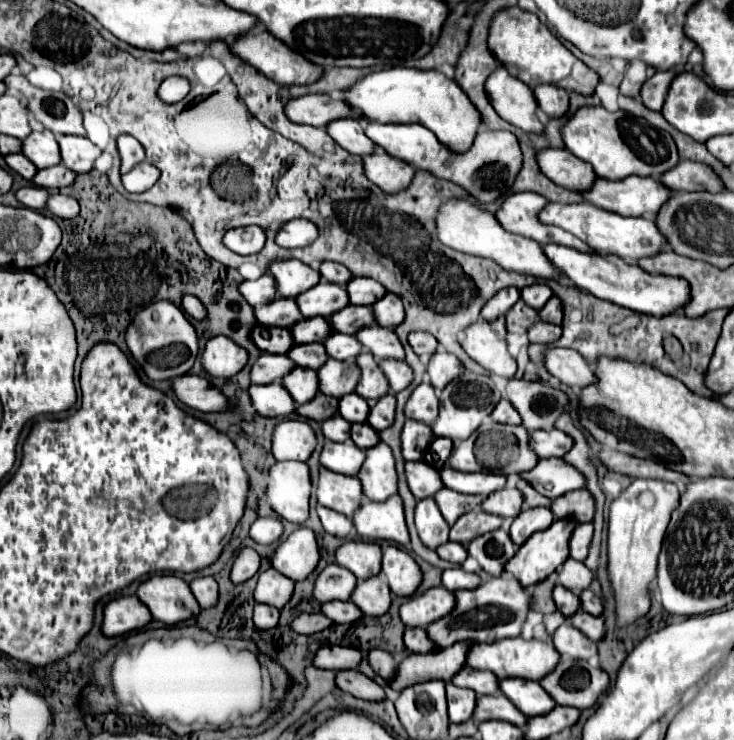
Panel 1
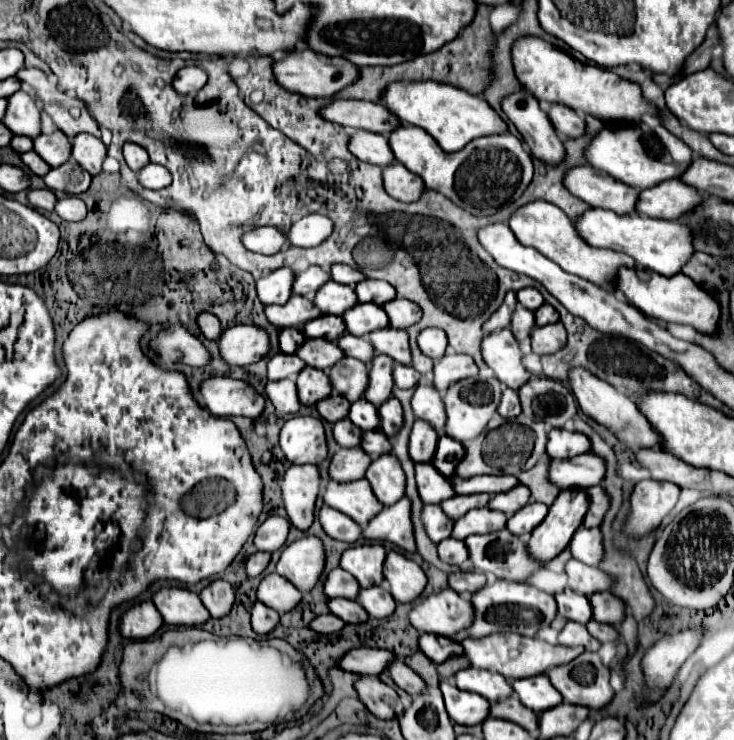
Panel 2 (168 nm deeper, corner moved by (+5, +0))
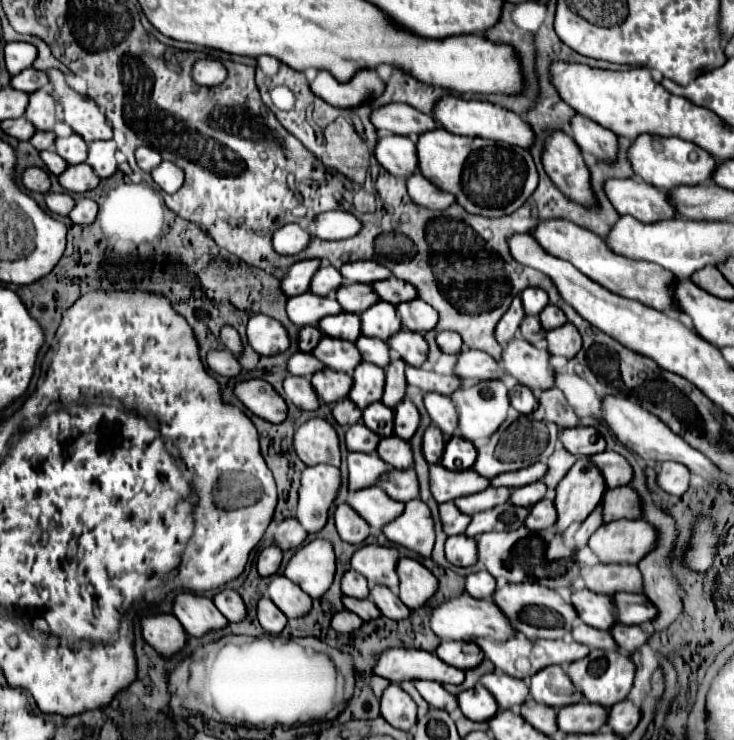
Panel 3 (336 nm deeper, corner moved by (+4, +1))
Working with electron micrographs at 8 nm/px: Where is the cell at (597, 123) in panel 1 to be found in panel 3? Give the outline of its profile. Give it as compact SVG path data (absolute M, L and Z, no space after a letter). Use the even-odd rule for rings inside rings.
M642 134L634 140L628 158L634 166L634 172L644 182L660 188L660 190L674 190L674 186L694 186L710 180L710 174L714 174L716 160L702 150L700 146L678 140L678 138L656 138Z

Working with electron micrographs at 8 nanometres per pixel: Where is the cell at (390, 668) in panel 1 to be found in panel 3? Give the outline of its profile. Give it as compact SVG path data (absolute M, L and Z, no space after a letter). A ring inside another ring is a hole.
M416 680L416 690L422 694L422 698L434 706L434 708L440 708L440 710L446 710L446 712L452 712L458 708L458 700L456 696L448 694L442 684L438 682L428 682L428 680Z

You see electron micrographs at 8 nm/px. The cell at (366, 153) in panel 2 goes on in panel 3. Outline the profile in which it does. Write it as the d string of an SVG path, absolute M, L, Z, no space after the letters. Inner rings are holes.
M382 136L376 146L376 160L400 178L408 178L418 170L416 146L408 136Z

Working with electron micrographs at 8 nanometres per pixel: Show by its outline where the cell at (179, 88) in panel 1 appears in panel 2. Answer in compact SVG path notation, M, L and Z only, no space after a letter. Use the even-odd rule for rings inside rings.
M183 67L183 71L177 71L173 79L173 89L177 93L193 93L199 91L207 83L207 73L201 67Z

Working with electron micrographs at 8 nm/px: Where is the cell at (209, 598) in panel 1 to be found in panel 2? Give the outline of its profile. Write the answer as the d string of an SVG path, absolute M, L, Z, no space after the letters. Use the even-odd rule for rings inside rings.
M215 579L199 593L199 597L211 617L223 617L231 611L235 591L233 591L231 583L227 583L225 579Z

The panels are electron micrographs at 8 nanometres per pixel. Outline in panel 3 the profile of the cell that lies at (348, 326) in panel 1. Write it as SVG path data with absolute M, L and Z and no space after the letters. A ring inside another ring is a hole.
M378 302L366 312L360 314L362 320L362 334L374 336L380 340L390 338L390 334L396 334L402 330L402 322L398 322L398 312L390 302Z

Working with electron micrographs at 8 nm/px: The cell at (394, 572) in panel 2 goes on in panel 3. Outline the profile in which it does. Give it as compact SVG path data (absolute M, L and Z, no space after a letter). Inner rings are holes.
M402 558L398 562L400 598L410 608L422 608L438 590L438 578L418 560Z

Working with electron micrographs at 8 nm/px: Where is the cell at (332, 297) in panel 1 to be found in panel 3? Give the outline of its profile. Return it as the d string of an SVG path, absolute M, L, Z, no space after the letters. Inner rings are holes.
M344 284L336 290L336 300L344 308L344 312L360 314L362 310L368 310L374 306L374 302L380 302L380 298L374 294L372 284Z

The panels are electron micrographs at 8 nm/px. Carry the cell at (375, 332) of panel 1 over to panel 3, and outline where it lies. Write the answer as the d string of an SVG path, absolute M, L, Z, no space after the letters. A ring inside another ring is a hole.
M400 330L398 334L394 334L390 340L390 350L400 356L406 364L410 366L422 366L424 360L428 358L428 342L422 334L418 332L410 332L410 330Z

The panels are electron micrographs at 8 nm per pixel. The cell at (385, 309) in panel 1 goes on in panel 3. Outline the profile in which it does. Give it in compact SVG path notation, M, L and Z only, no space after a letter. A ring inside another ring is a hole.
M420 298L410 300L410 302L402 302L396 308L398 308L398 314L400 314L402 326L406 330L426 334L428 330L432 330L438 324L438 312L430 304L422 302Z

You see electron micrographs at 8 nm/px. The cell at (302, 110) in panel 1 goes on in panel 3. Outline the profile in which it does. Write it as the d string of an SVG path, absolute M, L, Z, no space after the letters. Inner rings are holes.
M388 104L384 108L378 108L372 114L372 124L380 132L410 136L410 138L438 128L438 124L430 114L422 114L408 104Z

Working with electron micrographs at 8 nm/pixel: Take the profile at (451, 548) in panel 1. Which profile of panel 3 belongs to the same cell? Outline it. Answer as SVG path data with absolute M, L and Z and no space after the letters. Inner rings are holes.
M450 536L446 540L446 558L454 566L474 566L478 562L478 542L470 536Z

